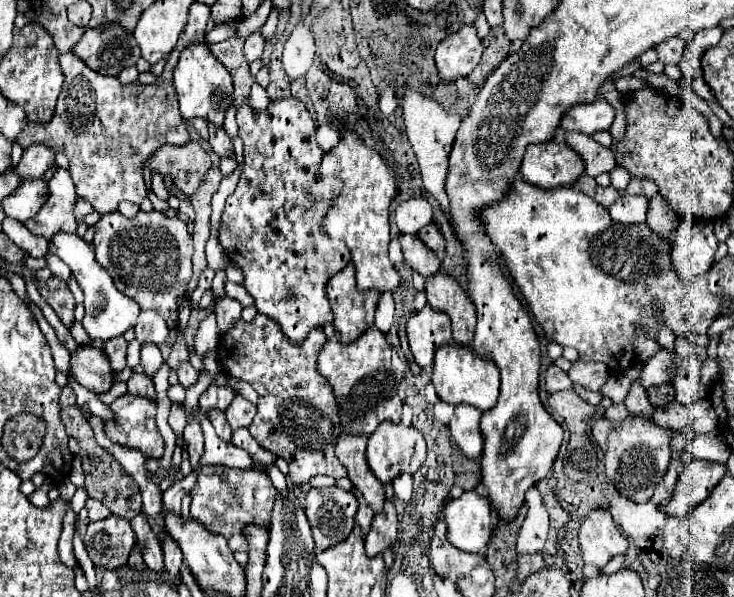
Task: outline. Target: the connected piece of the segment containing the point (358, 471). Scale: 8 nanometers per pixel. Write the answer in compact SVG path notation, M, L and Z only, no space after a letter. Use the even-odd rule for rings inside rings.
M343 433L337 439L335 455L341 461L341 465L347 469L351 483L363 493L363 497L369 503L369 507L375 513L379 513L383 509L385 491L383 491L381 481L373 475L373 471L367 465L365 447L367 447L367 437L365 435L351 437L351 435Z

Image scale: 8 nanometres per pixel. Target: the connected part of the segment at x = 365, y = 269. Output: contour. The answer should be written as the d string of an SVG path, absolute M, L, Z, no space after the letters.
M345 131L339 145L323 155L321 175L333 175L343 181L339 199L335 199L329 217L325 217L325 231L333 239L343 239L351 249L351 259L357 269L357 287L395 291L399 285L399 273L389 261L389 203L395 197L395 175L387 161L369 149L355 131Z

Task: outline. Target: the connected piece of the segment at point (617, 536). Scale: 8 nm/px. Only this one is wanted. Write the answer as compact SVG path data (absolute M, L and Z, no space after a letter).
M597 507L585 515L579 527L579 547L585 565L601 569L611 557L627 551L627 539L617 529L611 511Z

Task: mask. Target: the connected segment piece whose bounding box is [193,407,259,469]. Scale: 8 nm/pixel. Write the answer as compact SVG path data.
M201 407L193 411L193 417L199 421L203 435L205 435L205 453L201 457L203 465L227 465L227 467L241 467L241 469L257 469L257 461L243 449L235 447L233 443L225 443L213 431L209 419L203 419Z

